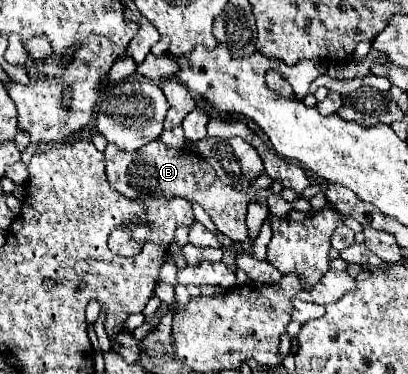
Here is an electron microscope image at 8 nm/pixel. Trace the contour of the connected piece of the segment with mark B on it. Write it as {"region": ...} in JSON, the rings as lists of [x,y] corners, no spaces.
{"region":[[[155,139],[133,153],[119,151],[115,145],[109,143],[105,149],[105,165],[107,165],[109,185],[117,189],[123,197],[137,199],[137,201],[183,197],[189,203],[199,203],[205,209],[205,213],[213,219],[217,229],[223,235],[227,235],[231,241],[245,241],[249,237],[247,223],[245,223],[247,205],[257,195],[259,189],[269,187],[273,181],[267,173],[261,173],[259,177],[253,179],[247,191],[223,185],[215,175],[215,169],[207,161],[203,161],[197,153],[193,153],[187,147],[183,149],[167,147],[161,139]]]}

